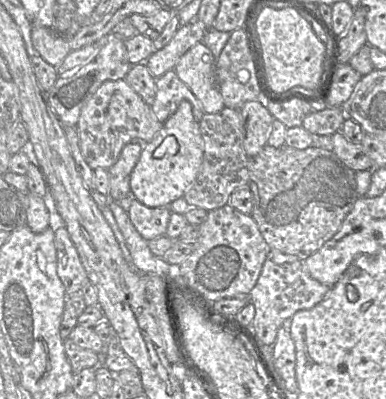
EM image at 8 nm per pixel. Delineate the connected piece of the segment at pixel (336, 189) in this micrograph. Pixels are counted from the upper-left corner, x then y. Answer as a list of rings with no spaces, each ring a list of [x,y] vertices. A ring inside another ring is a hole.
[[[266,145],[259,154],[249,158],[248,170],[248,187],[254,196],[254,207],[250,216],[272,250],[295,256],[301,261],[318,251],[340,230],[360,197],[356,189],[356,171],[348,168],[333,151],[315,146],[295,149],[287,145]]]

